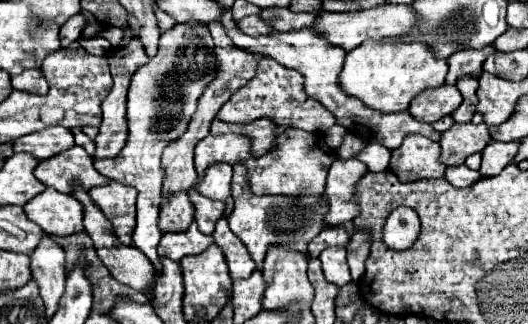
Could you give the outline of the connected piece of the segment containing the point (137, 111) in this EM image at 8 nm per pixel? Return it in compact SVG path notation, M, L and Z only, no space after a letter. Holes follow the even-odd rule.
M190 19L162 33L158 53L134 73L128 89L126 117L130 133L124 149L114 159L108 157L94 161L96 171L102 173L104 177L138 189L138 223L132 233L132 245L150 259L150 263L156 269L156 277L162 271L160 255L156 251L162 237L162 231L158 227L158 211L162 203L162 181L164 181L164 167L160 157L166 145L184 135L190 117L196 111L196 101L202 95L204 87L212 81L214 73L216 73L216 59L212 55L212 37L204 23ZM176 85L182 103L180 111L176 111Z

